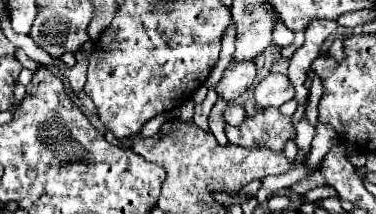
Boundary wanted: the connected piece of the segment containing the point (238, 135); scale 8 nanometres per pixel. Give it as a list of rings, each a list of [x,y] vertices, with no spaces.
[[[279,108],[273,110],[261,110],[255,116],[247,116],[239,126],[225,126],[225,134],[229,142],[235,146],[245,146],[247,150],[253,150],[253,146],[269,146],[273,152],[283,152],[287,140],[295,140],[295,128],[293,128],[293,118],[283,116]]]

